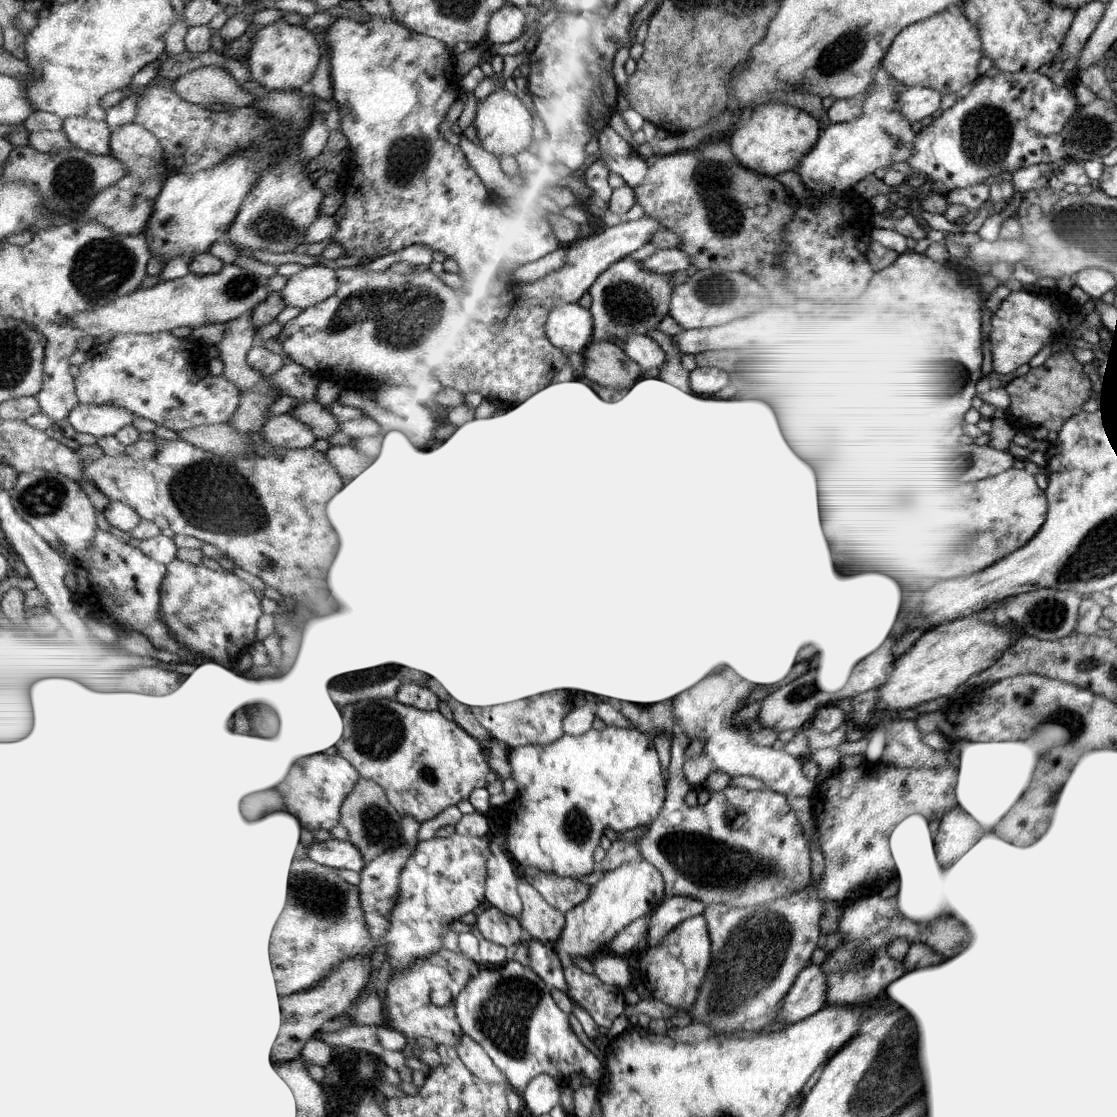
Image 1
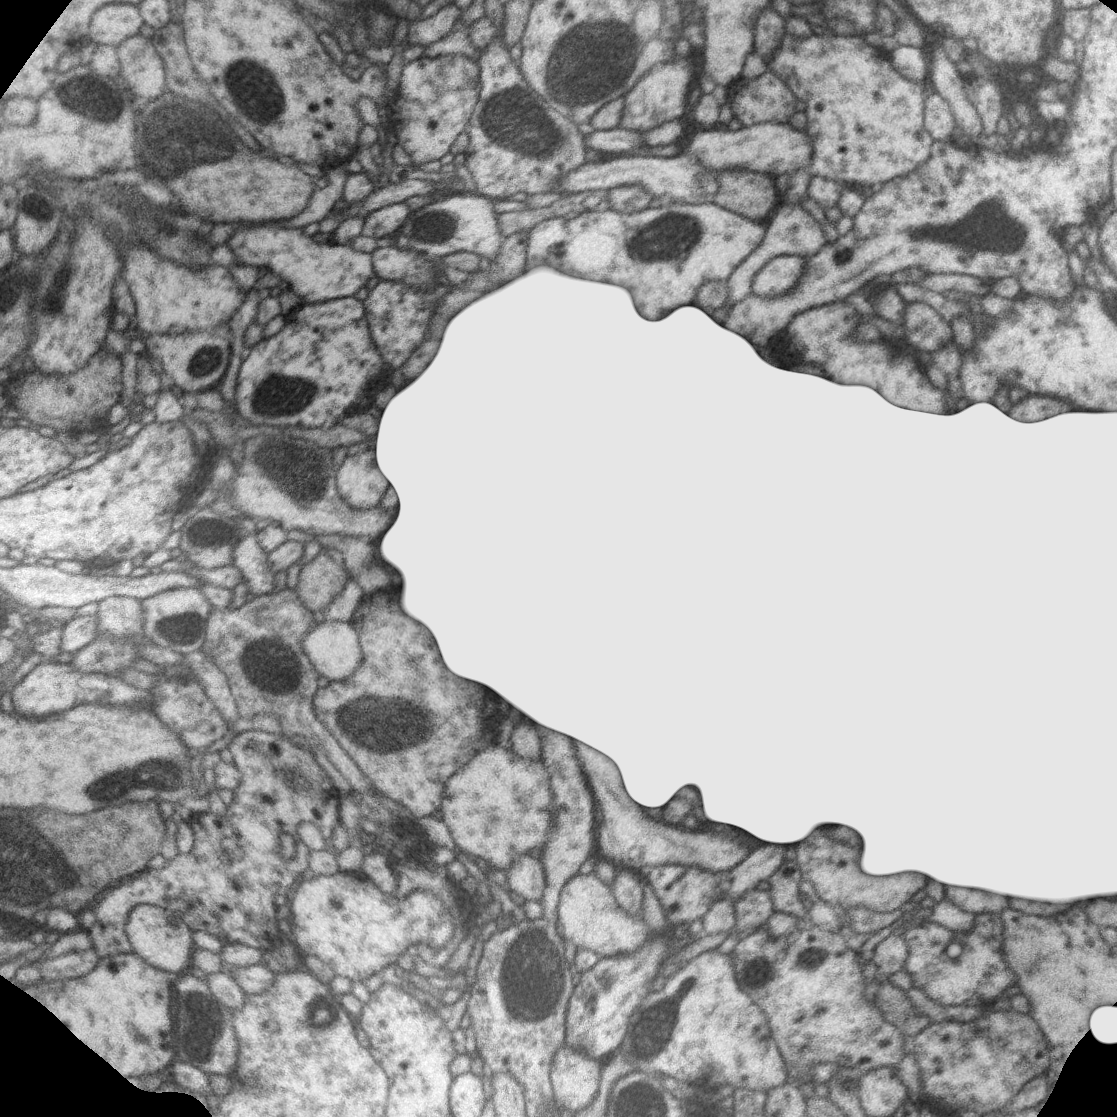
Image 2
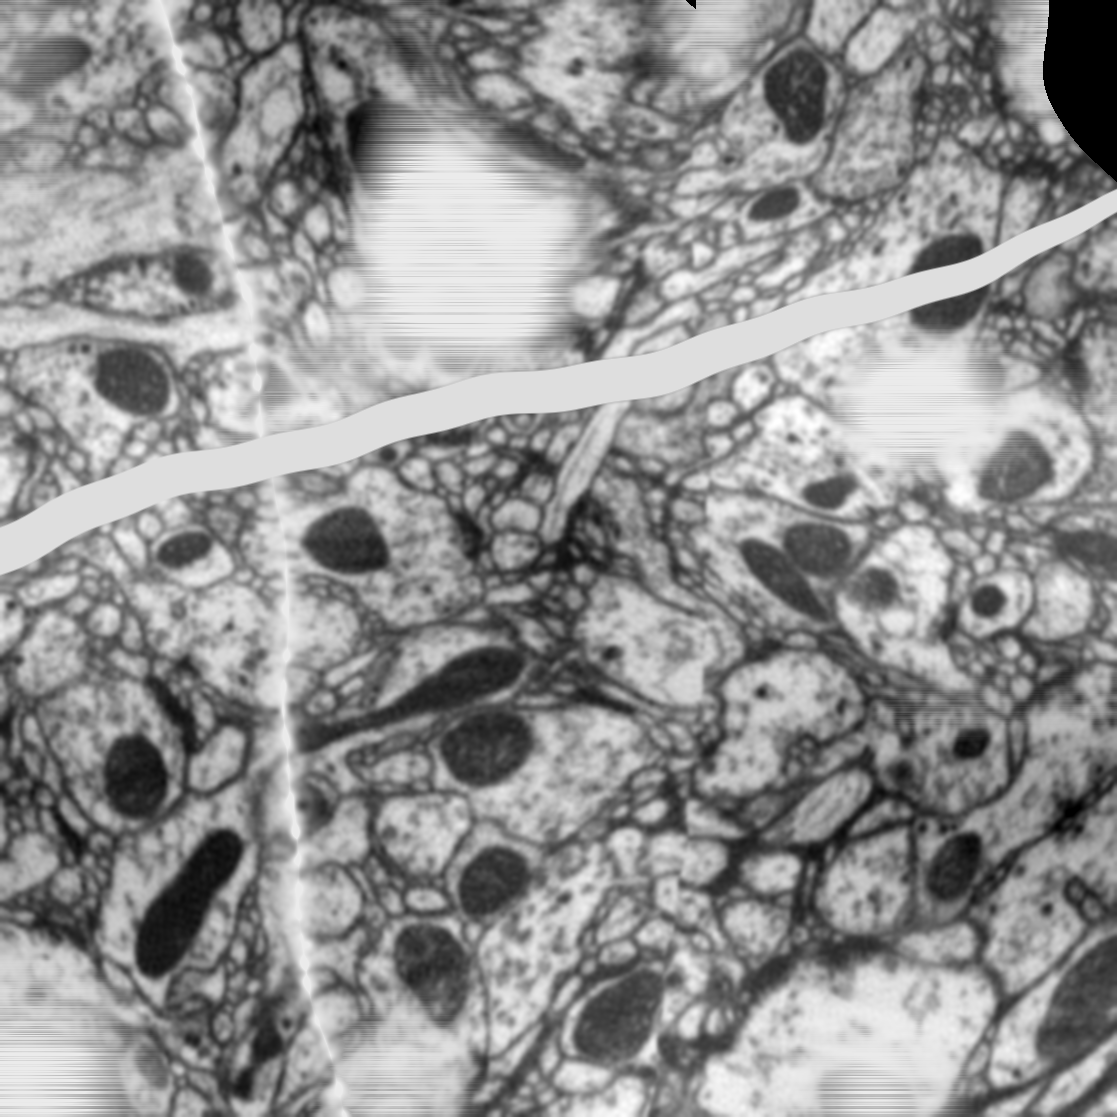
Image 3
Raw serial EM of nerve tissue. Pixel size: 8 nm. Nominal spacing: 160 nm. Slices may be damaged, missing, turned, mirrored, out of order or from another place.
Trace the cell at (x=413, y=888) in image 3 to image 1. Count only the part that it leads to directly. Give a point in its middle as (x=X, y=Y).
(x=339, y=854)

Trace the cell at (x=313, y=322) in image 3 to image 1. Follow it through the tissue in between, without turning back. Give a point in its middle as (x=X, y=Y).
(x=241, y=339)

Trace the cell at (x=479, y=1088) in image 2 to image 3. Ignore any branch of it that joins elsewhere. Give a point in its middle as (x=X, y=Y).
(x=261, y=23)

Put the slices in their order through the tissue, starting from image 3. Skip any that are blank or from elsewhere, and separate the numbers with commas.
3, 1, 2

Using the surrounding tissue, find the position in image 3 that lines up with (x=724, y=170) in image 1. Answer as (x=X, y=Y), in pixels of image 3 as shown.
(x=806, y=76)

